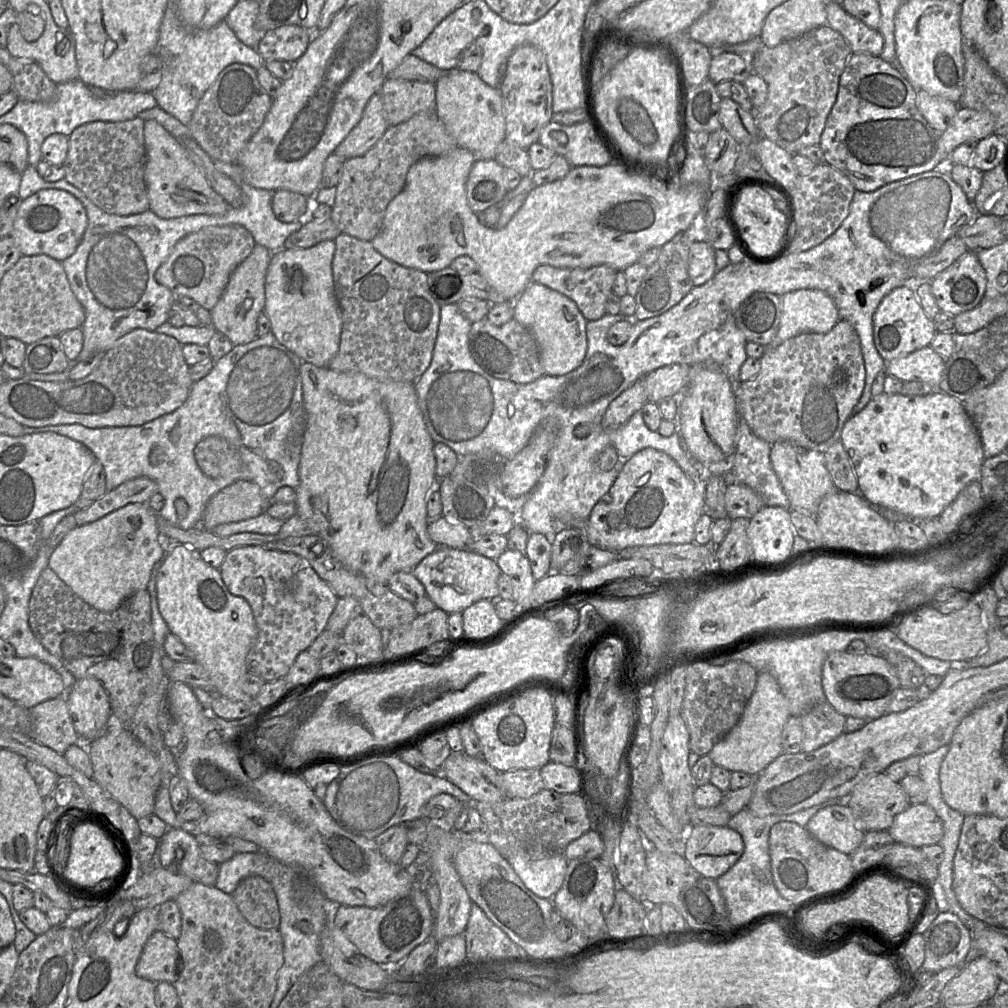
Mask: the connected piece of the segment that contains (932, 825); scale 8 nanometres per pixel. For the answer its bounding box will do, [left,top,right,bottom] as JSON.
[887,803,943,848]

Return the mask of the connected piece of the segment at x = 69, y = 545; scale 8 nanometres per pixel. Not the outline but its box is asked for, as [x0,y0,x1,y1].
[48,503,165,612]

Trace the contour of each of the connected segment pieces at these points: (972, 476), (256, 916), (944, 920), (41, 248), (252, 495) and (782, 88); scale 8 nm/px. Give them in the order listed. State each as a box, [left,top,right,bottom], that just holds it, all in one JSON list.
[[840,392,985,521],[231,876,279,930],[922,912,971,974],[10,189,87,262],[200,480,269,530],[749,24,852,153]]

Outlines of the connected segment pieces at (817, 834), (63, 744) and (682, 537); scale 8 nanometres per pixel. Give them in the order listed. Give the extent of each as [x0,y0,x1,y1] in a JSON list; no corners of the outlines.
[[806,804,865,855],[30,697,82,755],[586,448,704,552]]

